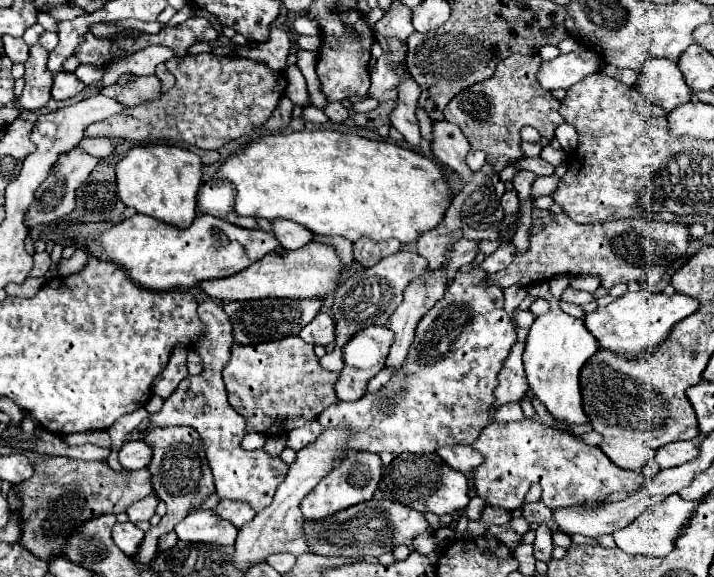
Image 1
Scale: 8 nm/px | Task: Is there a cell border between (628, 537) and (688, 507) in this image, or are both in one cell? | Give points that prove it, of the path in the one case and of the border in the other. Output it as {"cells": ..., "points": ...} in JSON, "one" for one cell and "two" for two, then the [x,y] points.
{"cells":"one","points":[[655,535]]}

